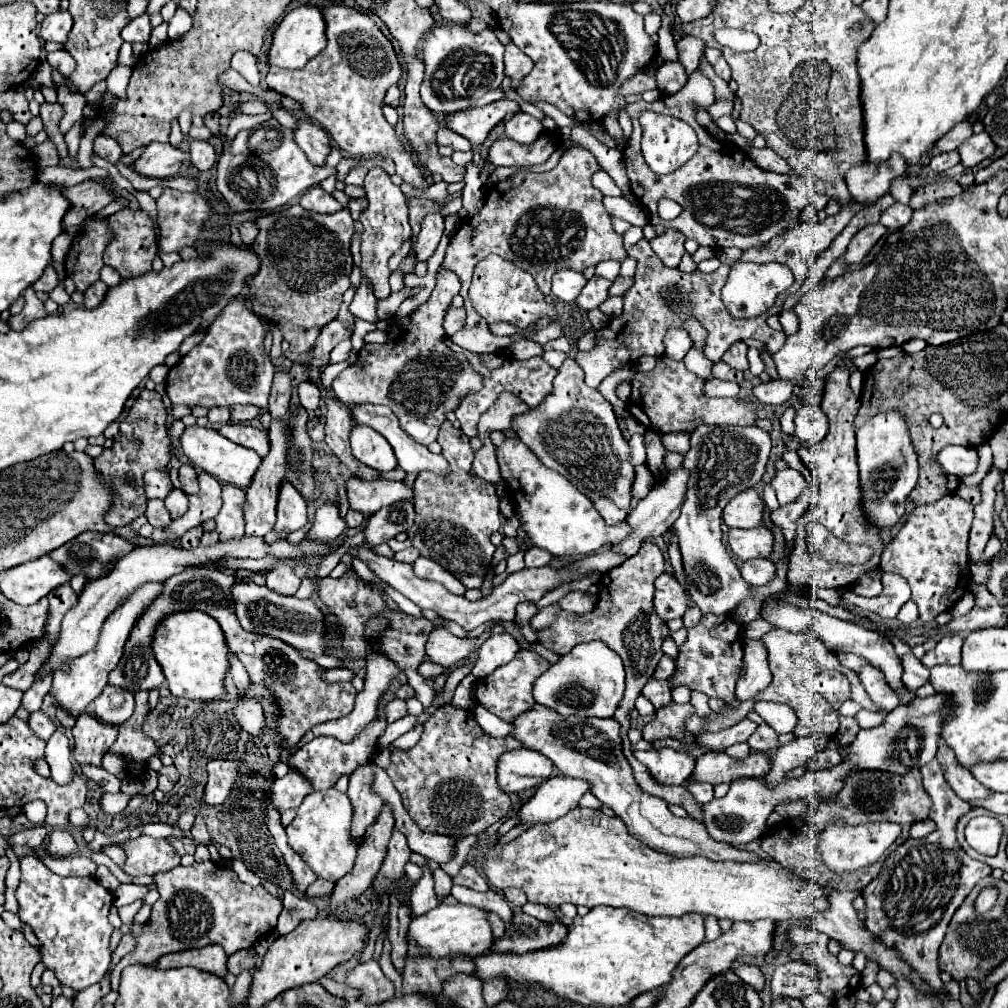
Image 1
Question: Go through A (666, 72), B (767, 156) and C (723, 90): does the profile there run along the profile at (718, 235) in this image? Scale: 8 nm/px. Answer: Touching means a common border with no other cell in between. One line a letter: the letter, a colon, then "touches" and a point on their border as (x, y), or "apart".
A: touches (678, 91)
B: touches (765, 169)
C: touches (710, 81)

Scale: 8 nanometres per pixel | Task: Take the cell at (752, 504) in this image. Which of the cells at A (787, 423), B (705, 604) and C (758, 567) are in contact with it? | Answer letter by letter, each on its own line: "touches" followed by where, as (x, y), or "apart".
A: apart
B: touches (733, 497)
C: apart

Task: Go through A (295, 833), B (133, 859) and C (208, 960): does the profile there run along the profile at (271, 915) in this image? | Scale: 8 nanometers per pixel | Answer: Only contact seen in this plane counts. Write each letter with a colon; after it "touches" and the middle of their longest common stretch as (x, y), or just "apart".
A: apart
B: touches (166, 870)
C: touches (193, 948)

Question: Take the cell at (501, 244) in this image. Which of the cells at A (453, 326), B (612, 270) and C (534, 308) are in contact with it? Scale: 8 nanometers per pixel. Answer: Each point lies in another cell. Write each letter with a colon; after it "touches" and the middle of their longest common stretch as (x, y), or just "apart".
A: touches (463, 323)
B: touches (608, 259)
C: touches (512, 263)

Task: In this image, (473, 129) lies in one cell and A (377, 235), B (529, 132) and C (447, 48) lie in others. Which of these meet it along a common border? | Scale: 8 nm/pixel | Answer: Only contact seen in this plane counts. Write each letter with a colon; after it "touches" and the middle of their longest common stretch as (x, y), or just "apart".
A: apart
B: touches (512, 114)
C: touches (458, 111)

